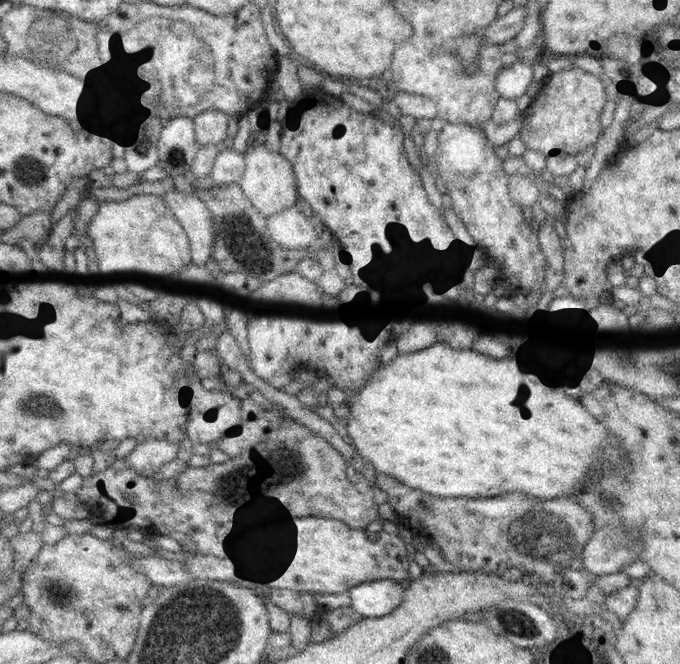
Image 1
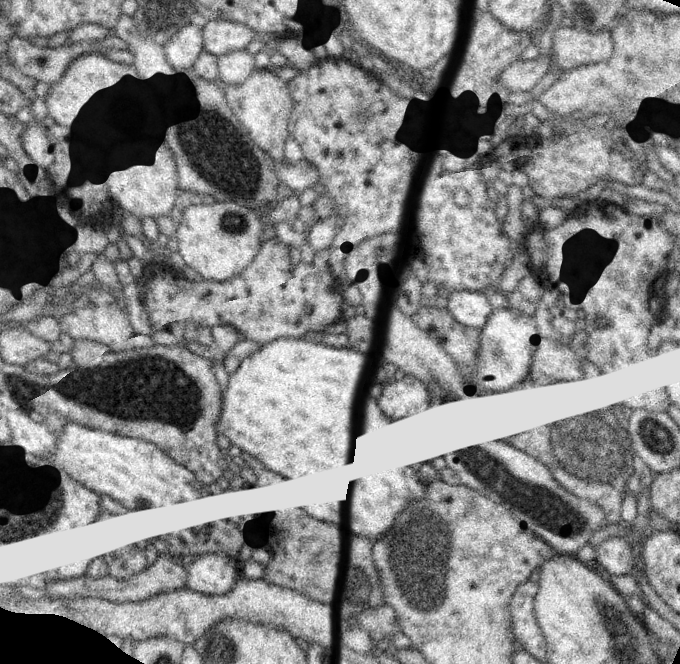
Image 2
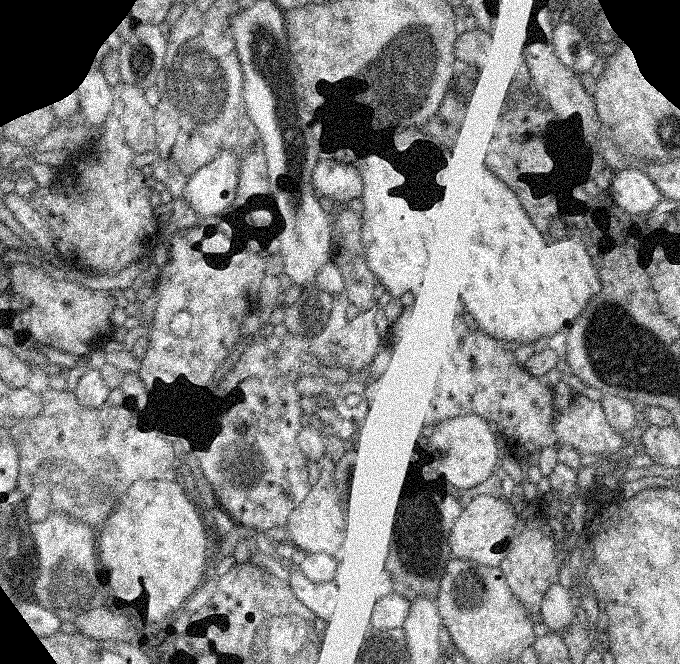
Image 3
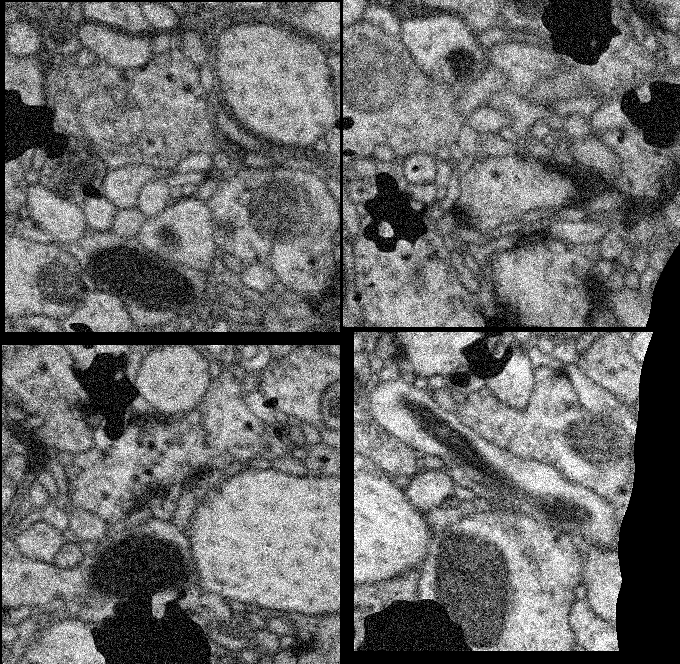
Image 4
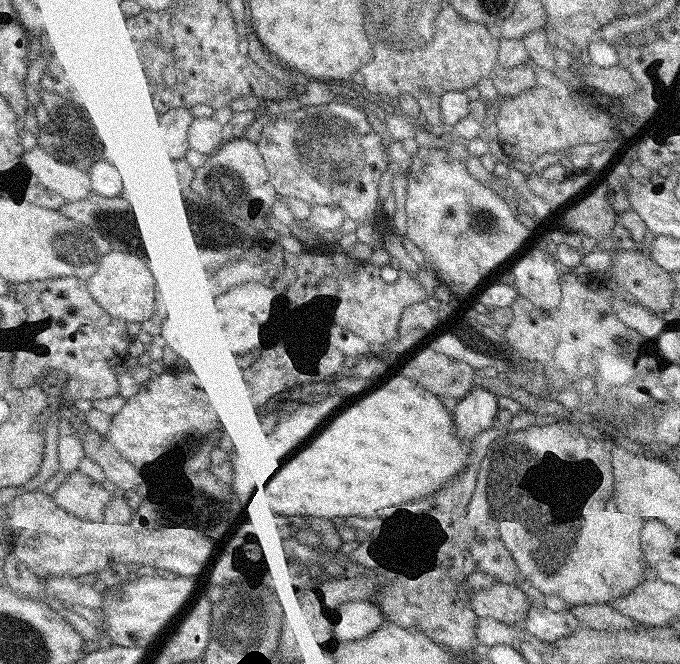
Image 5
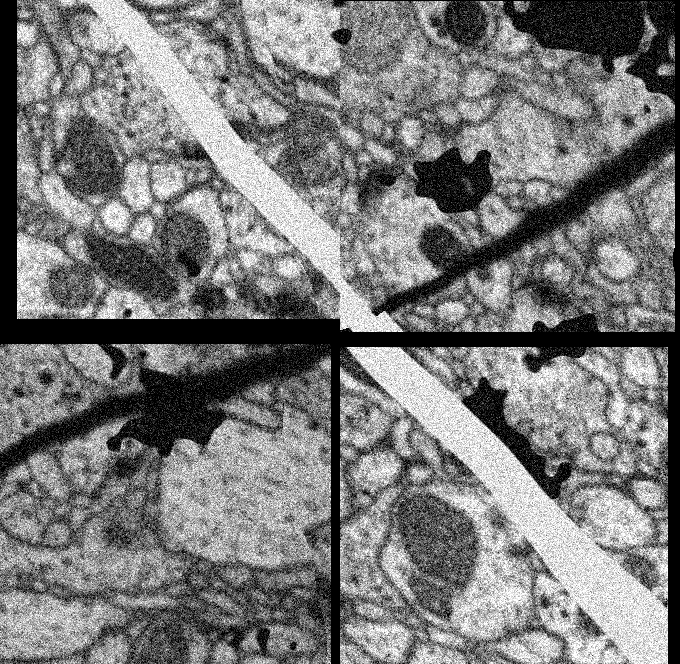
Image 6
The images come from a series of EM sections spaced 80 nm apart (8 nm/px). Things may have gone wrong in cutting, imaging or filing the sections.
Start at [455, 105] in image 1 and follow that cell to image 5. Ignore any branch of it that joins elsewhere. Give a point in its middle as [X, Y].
[438, 50]

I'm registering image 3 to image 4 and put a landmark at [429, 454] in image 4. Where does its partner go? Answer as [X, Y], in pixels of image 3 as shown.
[322, 205]

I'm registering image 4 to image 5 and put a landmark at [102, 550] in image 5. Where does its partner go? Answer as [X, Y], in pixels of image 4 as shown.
[15, 587]

